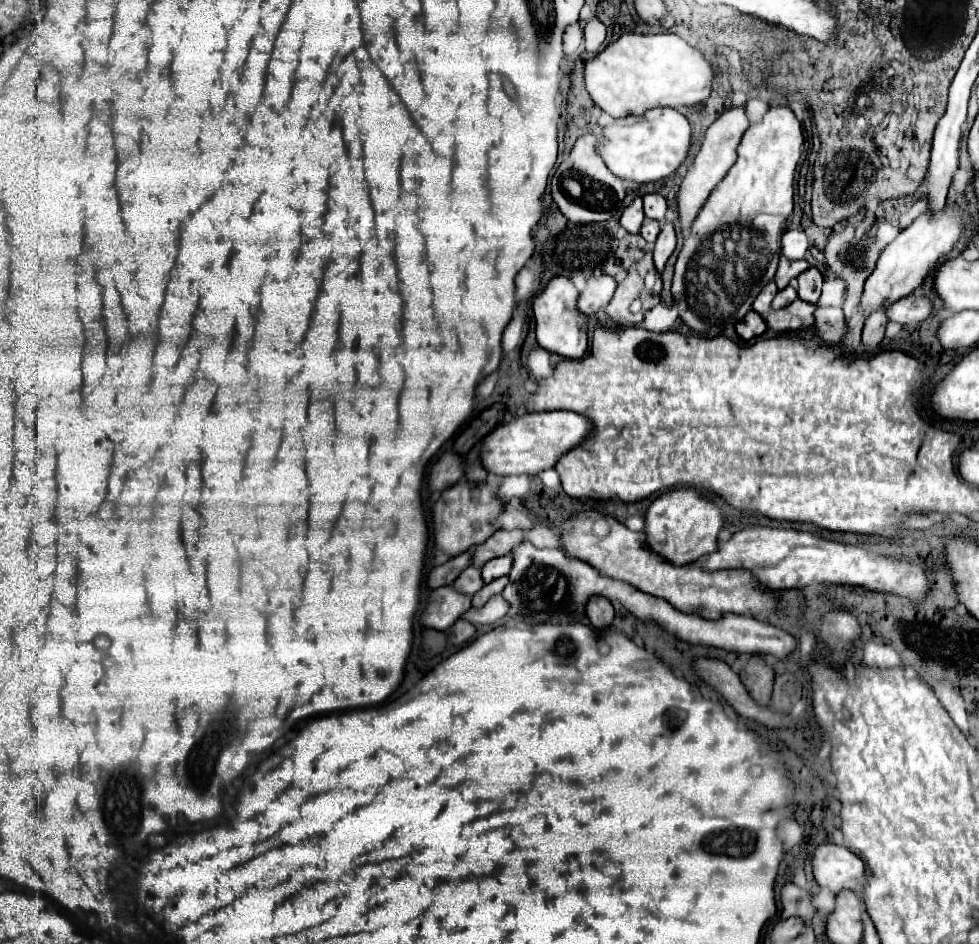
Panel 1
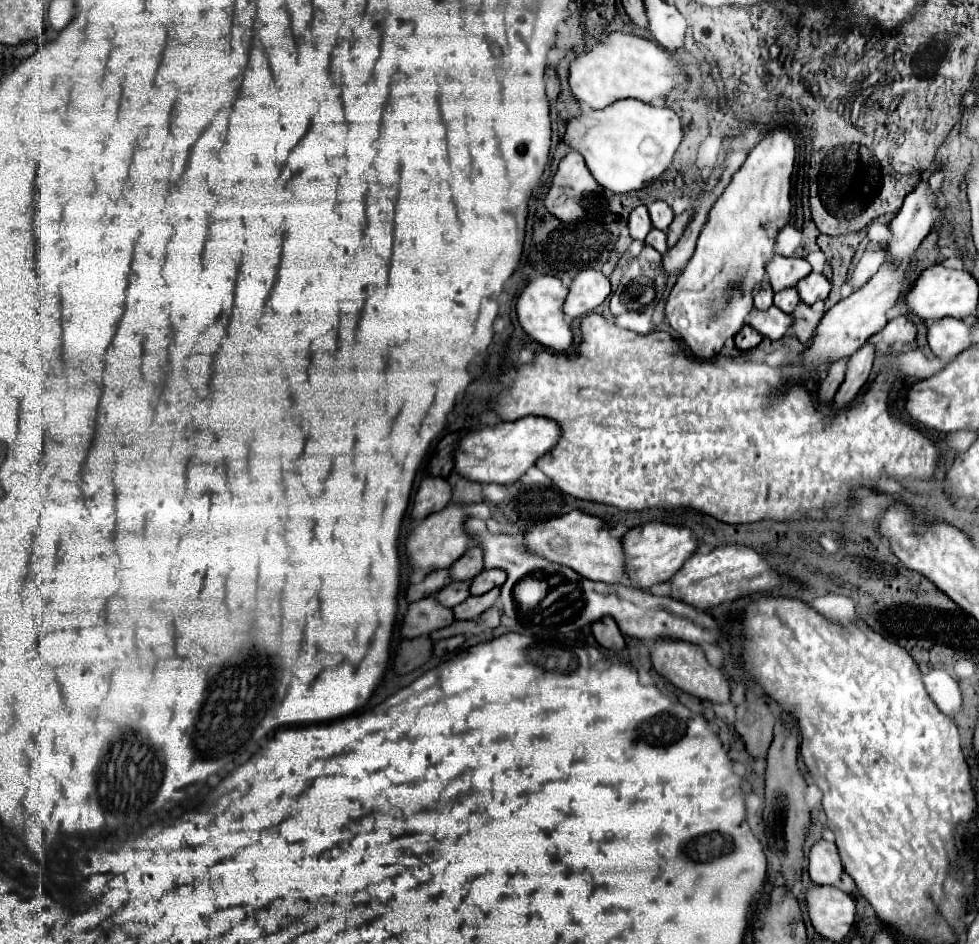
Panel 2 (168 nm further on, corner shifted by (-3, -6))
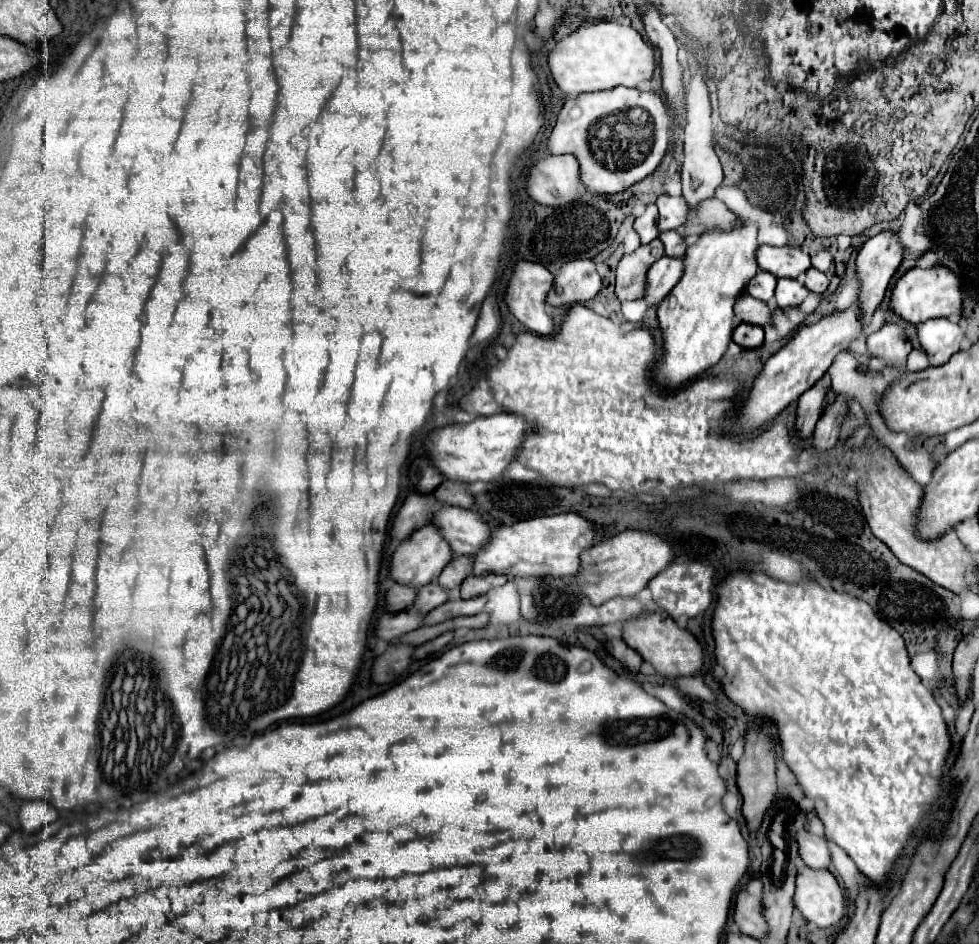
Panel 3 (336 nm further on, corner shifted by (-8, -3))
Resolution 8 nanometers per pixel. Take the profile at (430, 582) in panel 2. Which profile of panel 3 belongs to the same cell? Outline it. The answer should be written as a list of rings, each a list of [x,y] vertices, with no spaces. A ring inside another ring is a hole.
[[[394,584],[388,592],[386,592],[386,610],[388,612],[402,612],[408,606],[414,604],[416,598],[416,588],[410,586],[402,586],[402,584]]]

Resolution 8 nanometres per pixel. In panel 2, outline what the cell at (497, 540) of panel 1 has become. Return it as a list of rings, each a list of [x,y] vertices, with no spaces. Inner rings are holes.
[[[473,547],[465,551],[463,557],[459,557],[451,567],[449,575],[453,581],[467,581],[473,579],[477,573],[483,571],[483,553],[479,547]]]

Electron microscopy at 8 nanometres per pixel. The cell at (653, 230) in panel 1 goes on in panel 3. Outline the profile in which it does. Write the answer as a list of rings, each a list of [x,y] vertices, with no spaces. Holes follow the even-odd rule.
[[[668,230],[668,232],[662,232],[658,236],[666,248],[666,256],[682,256],[686,252],[684,248],[684,238],[676,232],[676,230]]]

